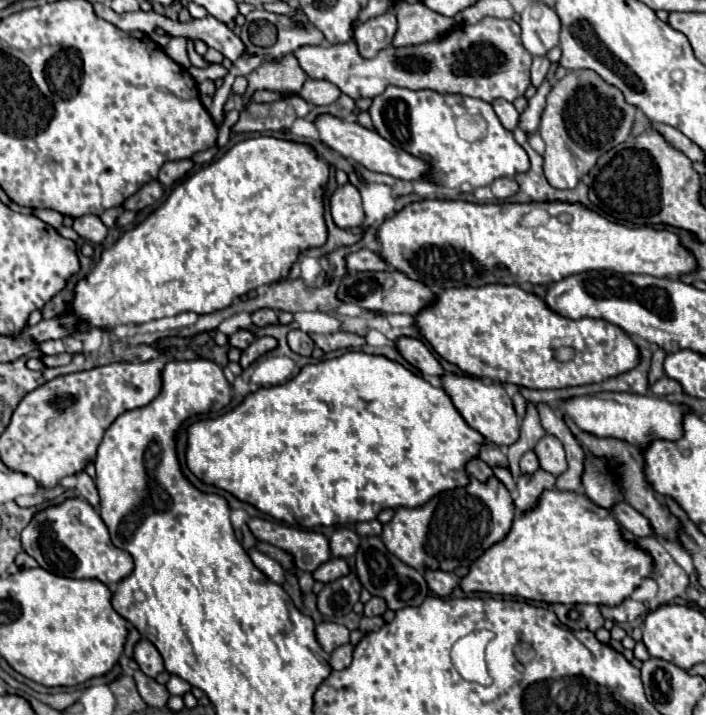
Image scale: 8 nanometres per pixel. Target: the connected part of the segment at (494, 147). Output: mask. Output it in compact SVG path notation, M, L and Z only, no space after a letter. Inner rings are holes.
M386 88L380 96L372 98L372 106L368 108L368 114L372 116L374 128L380 136L396 144L398 148L404 148L412 156L420 156L422 160L428 160L432 168L438 170L438 172L432 172L432 180L448 188L460 188L466 182L472 188L490 186L496 178L514 176L530 168L524 148L514 140L512 132L508 132L500 124L496 112L484 100L476 100L468 96L440 96L438 92L412 92L406 88ZM462 114L464 114L464 138L456 130L456 122Z

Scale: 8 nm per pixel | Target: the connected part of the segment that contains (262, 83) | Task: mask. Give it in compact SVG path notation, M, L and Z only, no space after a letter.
M288 54L274 62L264 62L256 72L248 76L248 90L244 102L250 100L254 90L274 90L274 92L300 92L308 80L306 72L300 68L296 56Z

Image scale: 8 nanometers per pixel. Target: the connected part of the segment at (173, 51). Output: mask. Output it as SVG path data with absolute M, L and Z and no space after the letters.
M172 38L164 46L164 52L183 68L188 69L191 66L188 54L186 54L186 40L184 38Z

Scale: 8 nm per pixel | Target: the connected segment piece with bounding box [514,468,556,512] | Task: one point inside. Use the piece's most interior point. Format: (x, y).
(530, 486)

